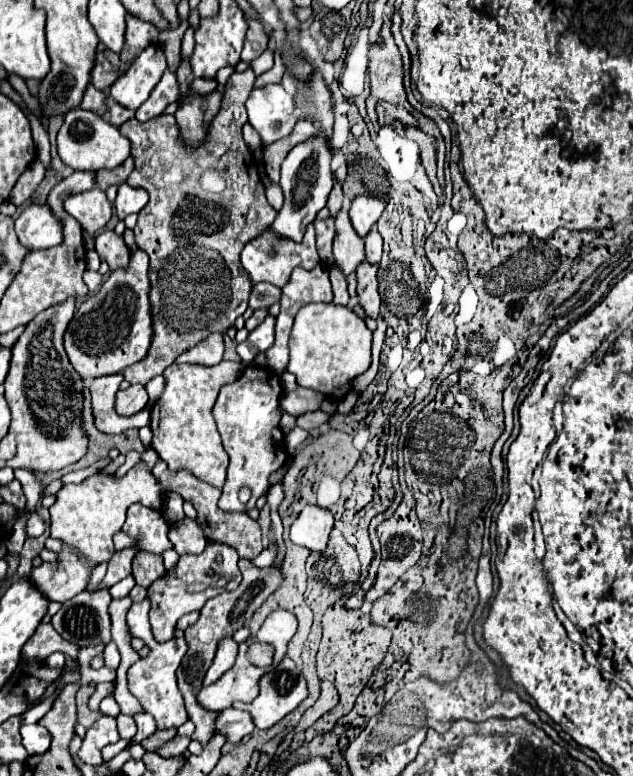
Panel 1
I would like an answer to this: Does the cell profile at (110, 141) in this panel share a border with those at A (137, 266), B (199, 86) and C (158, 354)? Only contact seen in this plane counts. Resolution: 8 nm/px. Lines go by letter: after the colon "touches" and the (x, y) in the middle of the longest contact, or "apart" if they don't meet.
A: apart
B: apart
C: touches (128, 140)

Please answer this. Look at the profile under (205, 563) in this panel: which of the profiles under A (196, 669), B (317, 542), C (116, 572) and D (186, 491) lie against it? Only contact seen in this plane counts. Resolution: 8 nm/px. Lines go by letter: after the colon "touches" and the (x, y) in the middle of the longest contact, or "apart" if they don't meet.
A: touches (227, 590)
B: apart
C: apart
D: touches (228, 544)

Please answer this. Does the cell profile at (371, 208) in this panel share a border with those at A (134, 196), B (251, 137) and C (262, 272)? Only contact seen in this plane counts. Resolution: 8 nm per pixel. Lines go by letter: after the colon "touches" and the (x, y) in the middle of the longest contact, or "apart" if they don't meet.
A: apart
B: apart
C: apart

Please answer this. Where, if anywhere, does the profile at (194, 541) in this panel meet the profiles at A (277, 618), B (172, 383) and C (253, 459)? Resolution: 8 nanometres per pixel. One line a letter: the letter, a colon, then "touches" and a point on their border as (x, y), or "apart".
A: apart
B: apart
C: apart

